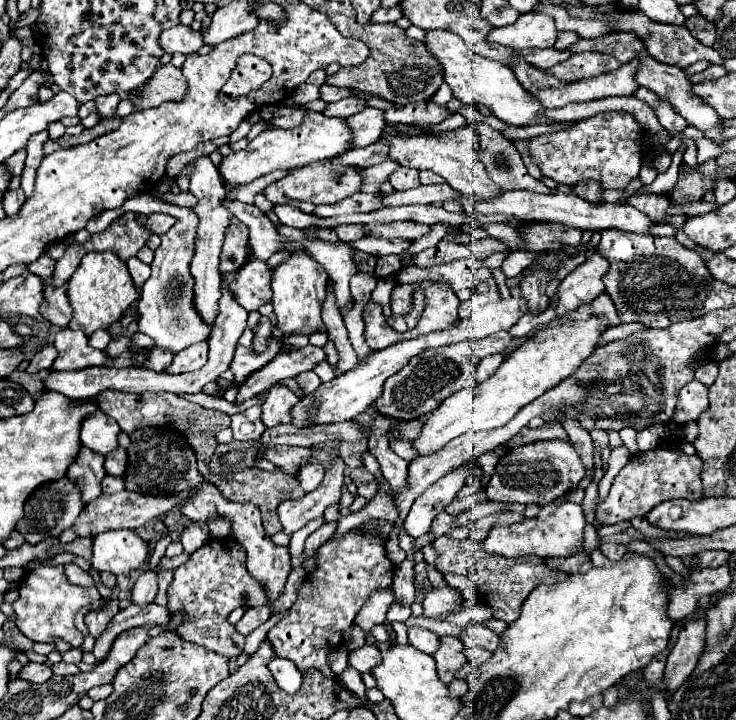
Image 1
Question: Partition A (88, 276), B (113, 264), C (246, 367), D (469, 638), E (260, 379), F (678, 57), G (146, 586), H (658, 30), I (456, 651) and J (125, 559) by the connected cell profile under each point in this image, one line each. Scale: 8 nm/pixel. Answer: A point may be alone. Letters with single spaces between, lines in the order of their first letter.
A B
C
D
E
F H
G
I
J

